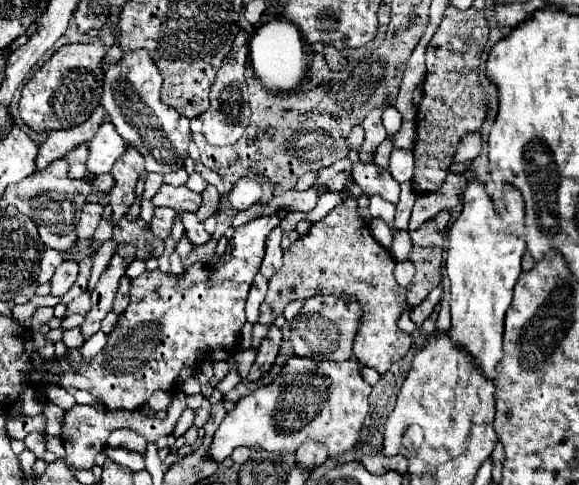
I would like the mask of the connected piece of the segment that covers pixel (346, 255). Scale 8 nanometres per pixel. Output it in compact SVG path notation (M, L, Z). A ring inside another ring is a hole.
M346 197L284 253L284 265L274 279L270 279L268 295L260 307L260 323L274 323L294 299L308 299L314 295L354 295L364 311L360 333L354 341L354 357L362 365L384 375L412 347L412 335L402 333L396 325L408 305L404 289L394 279L394 265L396 261L390 251L372 237L370 225L358 217L356 199Z

